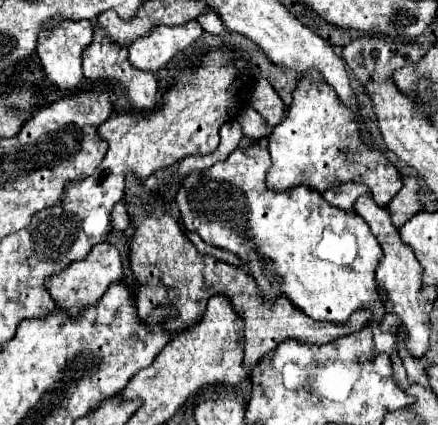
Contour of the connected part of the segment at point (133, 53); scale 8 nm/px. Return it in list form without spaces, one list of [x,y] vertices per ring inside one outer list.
[[[199,22],[175,26],[175,28],[155,28],[147,40],[137,40],[137,44],[131,44],[129,48],[129,62],[143,72],[157,74],[175,54],[183,52],[187,46],[191,46],[199,36],[203,34],[203,28]]]

